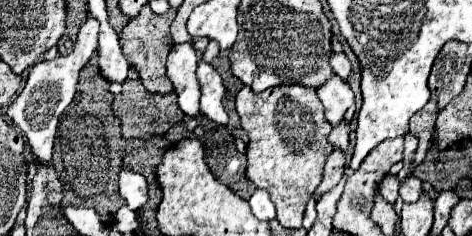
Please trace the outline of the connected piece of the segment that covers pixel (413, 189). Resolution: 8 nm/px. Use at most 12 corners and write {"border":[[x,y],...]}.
{"border":[[408,176],[400,184],[400,200],[412,204],[422,196],[422,180]]}

